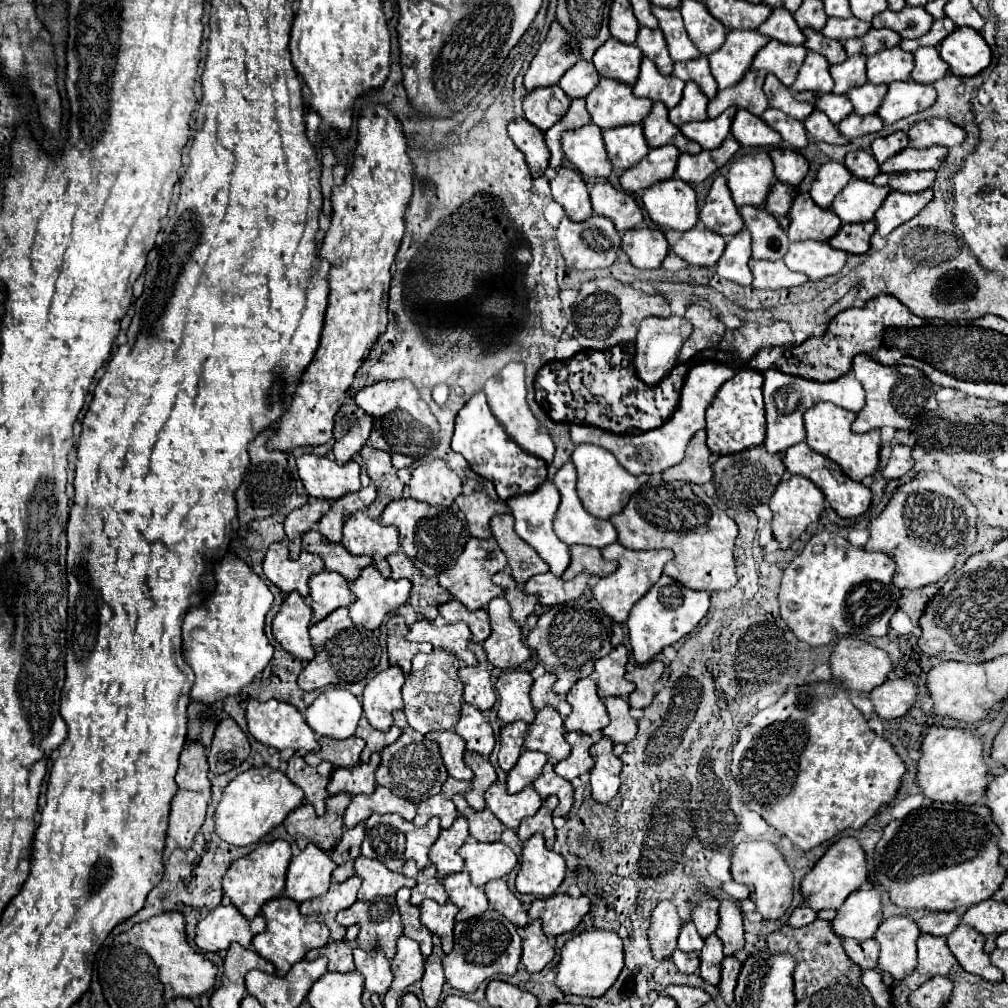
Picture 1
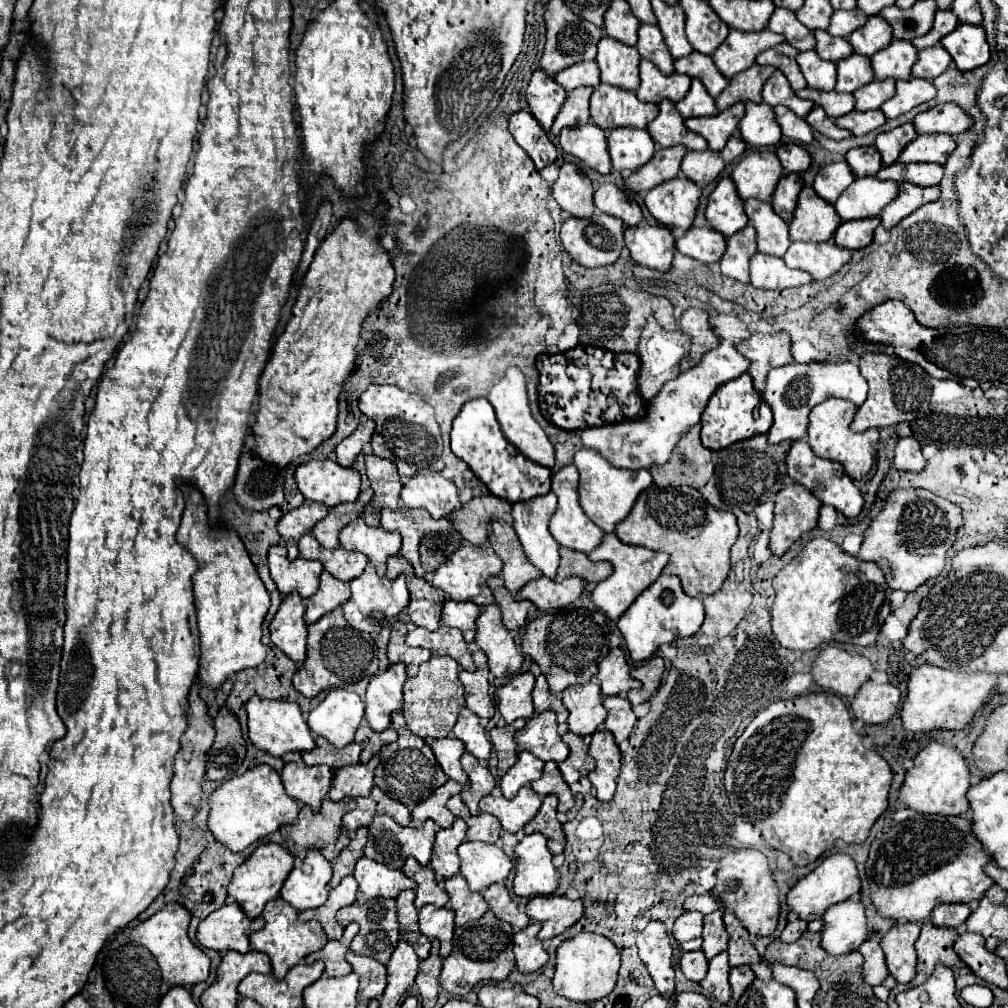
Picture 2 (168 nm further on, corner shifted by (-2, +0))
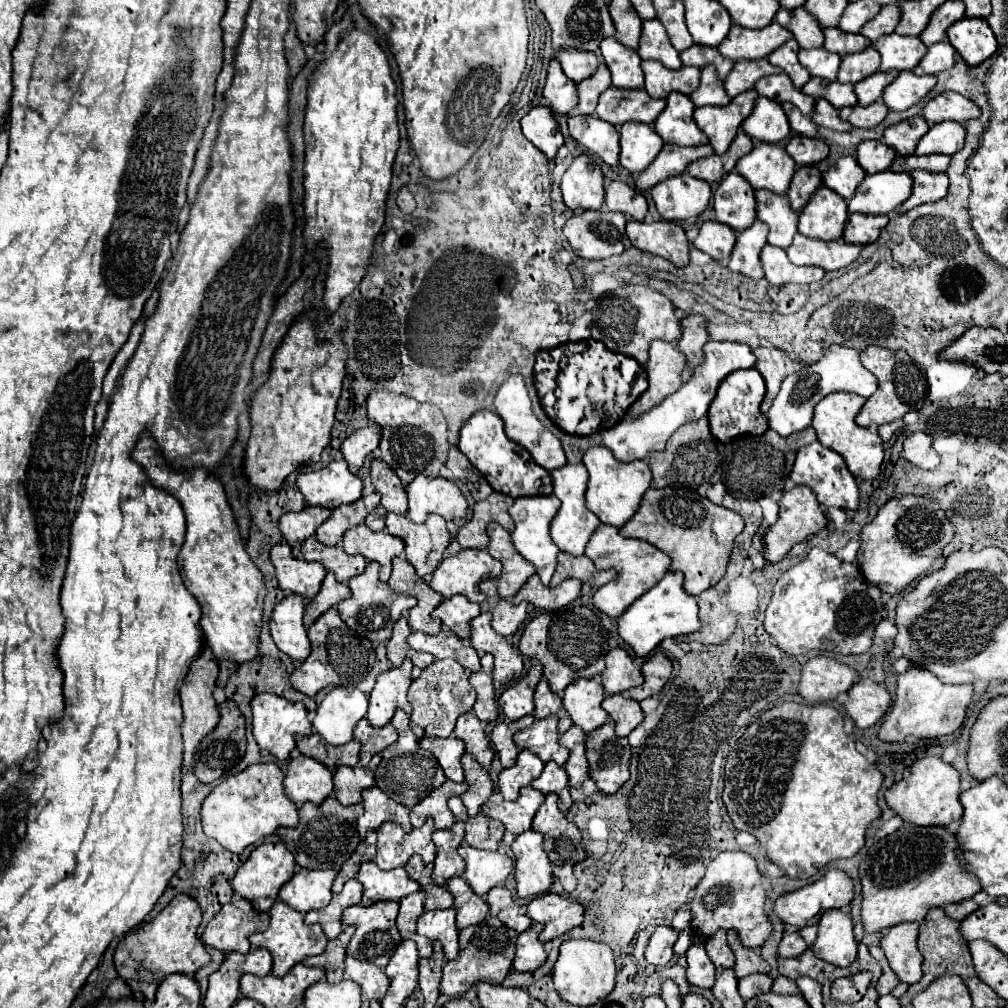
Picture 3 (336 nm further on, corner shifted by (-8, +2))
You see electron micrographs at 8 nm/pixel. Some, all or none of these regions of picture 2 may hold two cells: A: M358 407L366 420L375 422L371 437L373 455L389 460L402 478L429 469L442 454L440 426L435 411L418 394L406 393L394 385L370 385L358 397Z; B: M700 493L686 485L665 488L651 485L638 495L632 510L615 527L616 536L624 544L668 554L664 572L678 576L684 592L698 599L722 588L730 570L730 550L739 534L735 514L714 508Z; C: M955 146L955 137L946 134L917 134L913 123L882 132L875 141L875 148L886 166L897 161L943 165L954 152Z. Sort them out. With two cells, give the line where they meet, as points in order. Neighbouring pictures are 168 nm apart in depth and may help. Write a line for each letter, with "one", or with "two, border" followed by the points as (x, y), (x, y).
A: one
B: one
C: two, border (919, 134), (899, 154), (898, 160)

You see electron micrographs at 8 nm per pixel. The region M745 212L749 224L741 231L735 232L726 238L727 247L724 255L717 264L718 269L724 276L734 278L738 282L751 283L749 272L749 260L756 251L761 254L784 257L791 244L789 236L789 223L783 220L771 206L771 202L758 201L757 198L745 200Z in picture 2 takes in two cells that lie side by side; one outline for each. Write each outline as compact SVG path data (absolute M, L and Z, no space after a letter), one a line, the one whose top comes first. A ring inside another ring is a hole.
M757 198L745 200L745 212L757 235L757 251L761 254L784 257L791 244L789 223L771 206Z
M749 223L726 240L727 247L717 264L718 269L724 276L734 278L738 282L751 283L749 260L757 251L757 235L754 226Z

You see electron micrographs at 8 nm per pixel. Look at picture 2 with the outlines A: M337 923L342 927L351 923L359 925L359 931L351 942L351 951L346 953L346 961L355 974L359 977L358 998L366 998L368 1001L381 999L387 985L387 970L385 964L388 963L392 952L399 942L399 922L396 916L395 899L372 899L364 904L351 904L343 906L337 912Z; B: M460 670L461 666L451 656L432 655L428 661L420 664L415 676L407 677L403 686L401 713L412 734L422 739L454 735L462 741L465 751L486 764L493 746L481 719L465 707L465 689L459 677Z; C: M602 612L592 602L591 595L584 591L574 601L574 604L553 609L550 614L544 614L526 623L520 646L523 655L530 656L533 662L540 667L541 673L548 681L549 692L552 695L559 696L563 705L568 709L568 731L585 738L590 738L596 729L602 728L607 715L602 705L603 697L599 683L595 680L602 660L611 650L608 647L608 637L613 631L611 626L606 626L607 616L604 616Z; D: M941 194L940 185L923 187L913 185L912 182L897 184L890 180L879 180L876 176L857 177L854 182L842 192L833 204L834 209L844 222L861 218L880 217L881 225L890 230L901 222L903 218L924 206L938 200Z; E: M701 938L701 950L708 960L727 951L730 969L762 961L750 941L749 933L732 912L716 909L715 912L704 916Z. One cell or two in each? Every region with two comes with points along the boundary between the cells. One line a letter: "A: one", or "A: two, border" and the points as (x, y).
A: two, border (351, 951), (358, 955), (371, 957), (384, 965)
B: two, border (465, 707), (457, 715), (450, 730), (451, 734)
C: two, border (594, 679), (582, 684), (568, 686), (560, 693), (560, 696)
D: two, border (899, 184), (895, 198), (881, 210), (879, 216)
E: two, border (724, 912), (722, 920), (728, 935), (727, 950)

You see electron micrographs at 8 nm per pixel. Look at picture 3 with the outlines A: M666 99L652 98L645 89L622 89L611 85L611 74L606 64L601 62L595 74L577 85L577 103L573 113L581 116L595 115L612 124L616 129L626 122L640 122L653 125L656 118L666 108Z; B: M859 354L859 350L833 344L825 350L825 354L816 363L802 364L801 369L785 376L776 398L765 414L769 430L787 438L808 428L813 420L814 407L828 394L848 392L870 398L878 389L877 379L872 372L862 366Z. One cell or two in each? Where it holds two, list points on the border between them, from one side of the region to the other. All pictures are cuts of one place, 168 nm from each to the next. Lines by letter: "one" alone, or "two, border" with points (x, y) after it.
A: two, border (610, 84), (598, 97), (594, 110), (595, 114)
B: one

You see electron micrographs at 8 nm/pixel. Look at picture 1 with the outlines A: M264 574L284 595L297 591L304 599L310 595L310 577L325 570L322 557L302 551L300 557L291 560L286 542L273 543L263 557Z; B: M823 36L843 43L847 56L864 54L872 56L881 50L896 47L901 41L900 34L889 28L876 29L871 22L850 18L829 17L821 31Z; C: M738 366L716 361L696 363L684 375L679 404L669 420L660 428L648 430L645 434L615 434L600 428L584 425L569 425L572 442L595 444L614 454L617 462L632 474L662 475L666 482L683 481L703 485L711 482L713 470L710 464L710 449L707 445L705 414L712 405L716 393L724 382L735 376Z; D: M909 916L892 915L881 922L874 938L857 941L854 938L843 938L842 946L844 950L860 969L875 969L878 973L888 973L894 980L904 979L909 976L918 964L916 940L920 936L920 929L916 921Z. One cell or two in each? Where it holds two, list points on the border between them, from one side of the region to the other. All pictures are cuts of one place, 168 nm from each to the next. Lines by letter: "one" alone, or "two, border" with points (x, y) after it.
A: one
B: two, border (872, 27), (862, 35), (849, 37), (842, 42)
C: two, border (704, 429), (700, 429), (689, 440), (683, 458), (660, 474)
D: two, border (873, 938), (877, 941), (879, 947), (875, 968)

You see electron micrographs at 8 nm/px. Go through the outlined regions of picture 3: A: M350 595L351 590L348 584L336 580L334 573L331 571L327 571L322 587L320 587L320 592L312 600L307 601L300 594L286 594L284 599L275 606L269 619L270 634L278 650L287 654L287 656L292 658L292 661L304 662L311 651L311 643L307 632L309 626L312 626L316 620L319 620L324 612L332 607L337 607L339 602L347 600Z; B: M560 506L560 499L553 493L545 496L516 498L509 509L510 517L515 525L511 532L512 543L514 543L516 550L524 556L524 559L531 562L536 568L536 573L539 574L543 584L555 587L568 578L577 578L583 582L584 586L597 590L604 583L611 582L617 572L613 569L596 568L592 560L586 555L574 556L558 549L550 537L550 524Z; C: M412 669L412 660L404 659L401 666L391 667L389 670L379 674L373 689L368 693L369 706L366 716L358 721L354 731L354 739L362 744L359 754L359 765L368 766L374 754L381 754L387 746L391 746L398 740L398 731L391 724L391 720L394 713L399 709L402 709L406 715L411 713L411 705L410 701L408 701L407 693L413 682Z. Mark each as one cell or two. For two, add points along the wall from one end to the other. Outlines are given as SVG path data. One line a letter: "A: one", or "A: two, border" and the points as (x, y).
A: two, border (307, 601), (302, 617), (302, 622), (306, 629)
B: two, border (561, 551), (556, 557), (556, 566), (549, 584)
C: two, border (364, 717), (372, 726), (390, 723)

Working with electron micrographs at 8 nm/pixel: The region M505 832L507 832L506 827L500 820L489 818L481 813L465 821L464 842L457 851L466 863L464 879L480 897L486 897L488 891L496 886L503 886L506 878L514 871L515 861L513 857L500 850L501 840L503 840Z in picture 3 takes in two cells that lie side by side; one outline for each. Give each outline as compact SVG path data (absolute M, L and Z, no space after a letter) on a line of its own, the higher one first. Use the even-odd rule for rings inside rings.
M478 813L465 821L464 842L480 850L494 851L500 849L505 832L506 827L500 820Z
M463 842L457 851L466 863L464 879L480 897L486 897L488 891L496 886L503 886L514 871L513 857L500 849L480 850Z

